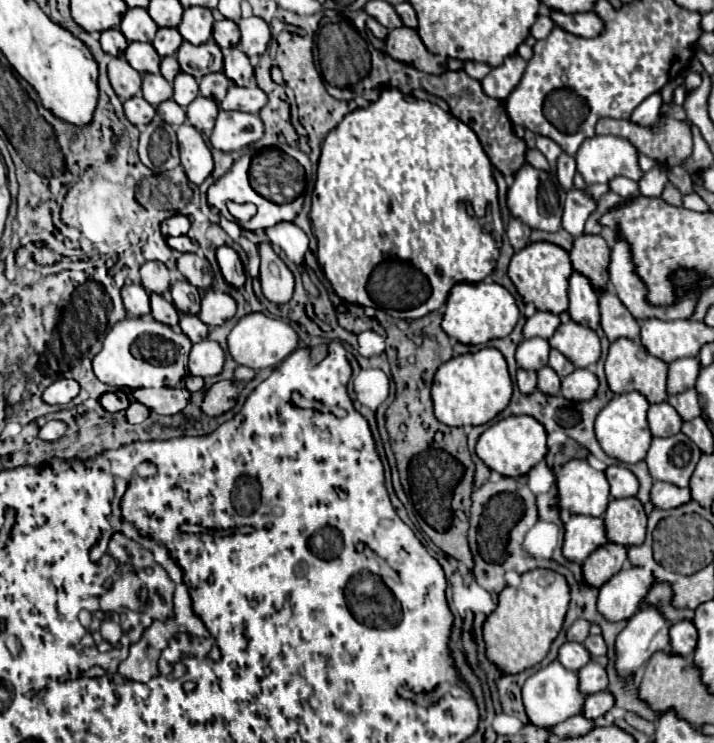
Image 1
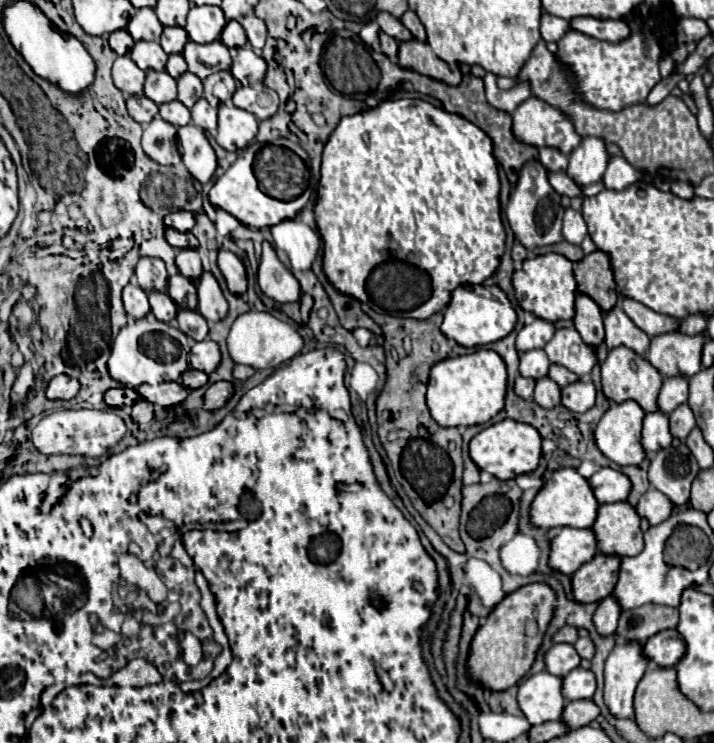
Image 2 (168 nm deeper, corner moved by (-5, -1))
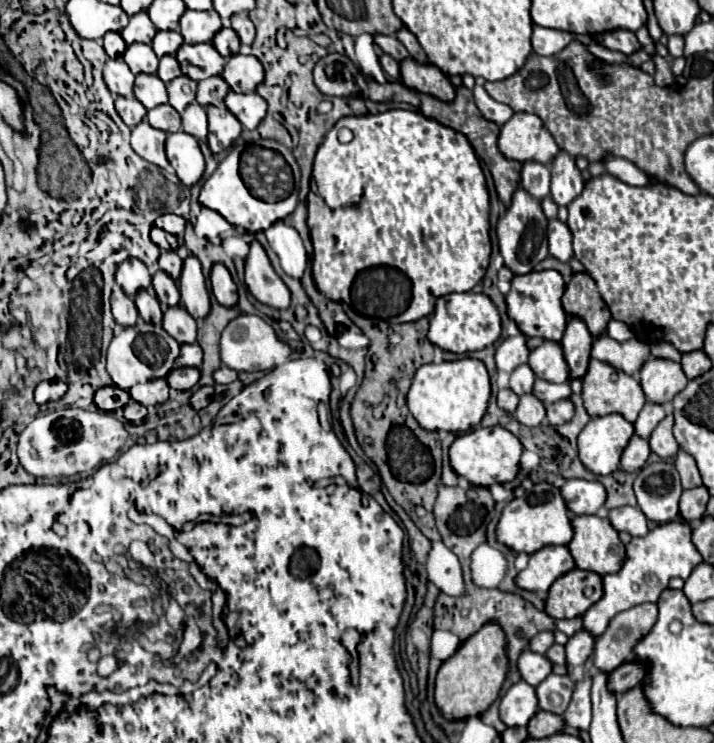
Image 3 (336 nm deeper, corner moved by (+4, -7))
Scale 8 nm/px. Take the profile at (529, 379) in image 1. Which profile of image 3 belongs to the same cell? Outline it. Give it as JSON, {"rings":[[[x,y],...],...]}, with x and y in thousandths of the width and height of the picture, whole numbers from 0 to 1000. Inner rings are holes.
{"rings":[[[707,522],[707,525],[699,525],[699,533],[696,533],[696,544],[707,552],[707,555],[713,555],[713,557],[718,557],[721,552],[724,552],[724,544],[727,544],[727,533],[724,530],[718,530],[718,525],[713,525],[713,522]]]}

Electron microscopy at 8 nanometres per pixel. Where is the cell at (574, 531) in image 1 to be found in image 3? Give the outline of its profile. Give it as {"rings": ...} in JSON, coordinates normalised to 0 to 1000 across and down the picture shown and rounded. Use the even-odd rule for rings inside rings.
{"rings":[[[761,735],[744,746],[738,764],[727,770],[721,783],[732,794],[766,797],[783,775],[803,764],[808,764],[808,759],[794,735]]]}

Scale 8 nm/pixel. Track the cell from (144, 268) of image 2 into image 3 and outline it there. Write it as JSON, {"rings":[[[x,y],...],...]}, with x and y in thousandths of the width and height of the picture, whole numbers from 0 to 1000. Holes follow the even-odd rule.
{"rings":[[[192,347],[175,350],[167,358],[167,363],[161,369],[161,377],[175,390],[175,396],[181,396],[183,401],[189,401],[189,396],[195,390],[209,390],[211,393],[211,369],[209,369],[206,358]]]}

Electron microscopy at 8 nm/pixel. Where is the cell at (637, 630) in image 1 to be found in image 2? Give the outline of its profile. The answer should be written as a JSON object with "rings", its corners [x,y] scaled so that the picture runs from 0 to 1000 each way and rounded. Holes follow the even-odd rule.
{"rings":[[[866,864],[846,894],[846,945],[860,966],[888,966],[885,939],[908,888],[891,864]]]}

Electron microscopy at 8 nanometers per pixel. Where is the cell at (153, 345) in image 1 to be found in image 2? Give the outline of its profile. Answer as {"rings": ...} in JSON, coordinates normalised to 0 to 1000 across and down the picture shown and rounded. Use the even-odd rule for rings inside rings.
{"rings":[[[204,423],[196,431],[182,431],[160,458],[157,476],[151,485],[151,498],[160,511],[174,520],[193,522],[196,517],[221,517],[221,514],[244,514],[263,498],[263,474],[266,460],[261,450],[249,441],[218,431],[213,423]]]}

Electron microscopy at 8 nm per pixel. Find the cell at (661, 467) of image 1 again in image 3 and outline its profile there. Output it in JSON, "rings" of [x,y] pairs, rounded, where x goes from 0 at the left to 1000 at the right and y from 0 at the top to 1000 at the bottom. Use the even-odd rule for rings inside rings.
{"rings":[[[923,619],[898,630],[889,651],[895,684],[912,703],[940,703],[951,697],[954,646],[940,619]]]}

